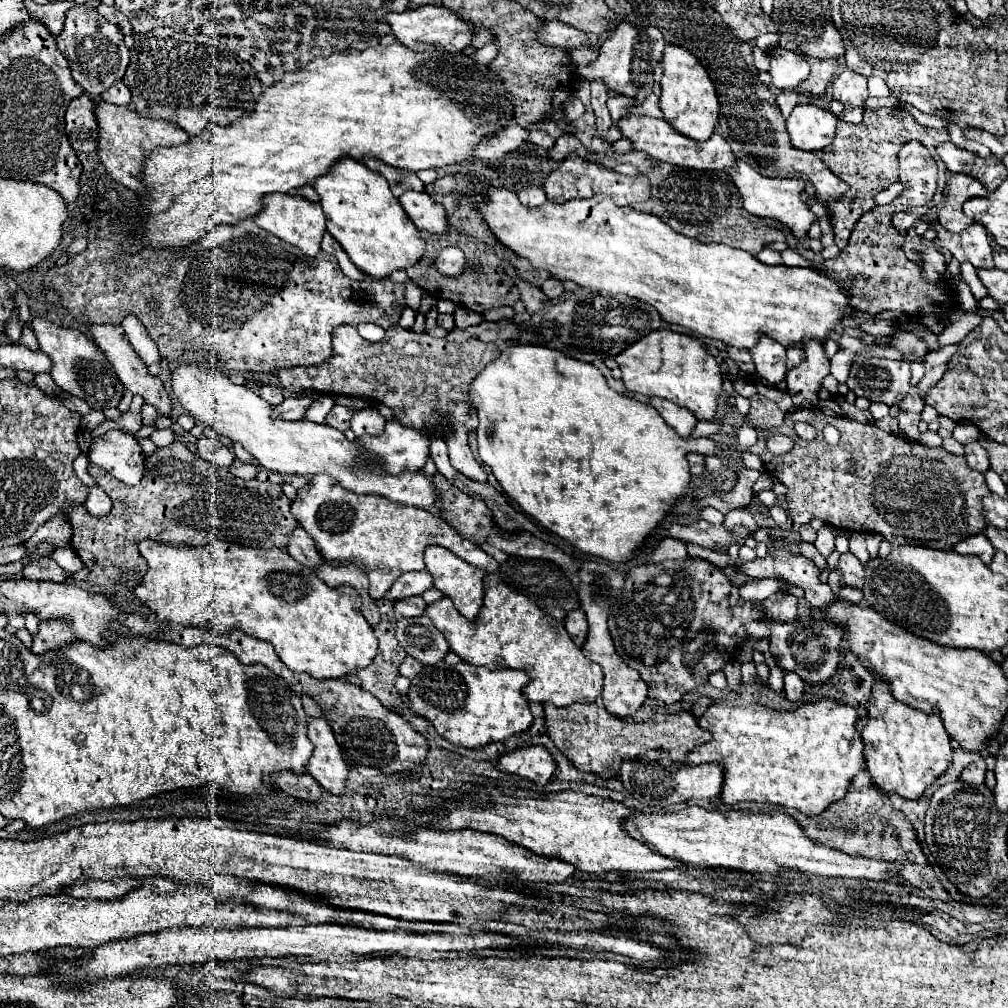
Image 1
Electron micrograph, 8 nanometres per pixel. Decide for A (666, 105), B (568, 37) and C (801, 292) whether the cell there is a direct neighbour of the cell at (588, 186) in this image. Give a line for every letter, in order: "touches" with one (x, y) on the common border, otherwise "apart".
A: apart
B: apart
C: touches (591, 196)

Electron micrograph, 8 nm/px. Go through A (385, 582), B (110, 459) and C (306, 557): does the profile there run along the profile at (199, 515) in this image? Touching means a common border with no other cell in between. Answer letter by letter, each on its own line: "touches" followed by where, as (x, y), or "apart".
A: touches (292, 513)
B: touches (118, 478)
C: touches (289, 536)

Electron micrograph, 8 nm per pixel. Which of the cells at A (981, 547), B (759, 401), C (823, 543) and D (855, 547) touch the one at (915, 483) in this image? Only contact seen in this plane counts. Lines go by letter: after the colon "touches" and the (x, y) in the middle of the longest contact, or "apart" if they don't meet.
A: touches (966, 538)
B: touches (782, 423)
C: touches (832, 526)
D: touches (858, 531)

